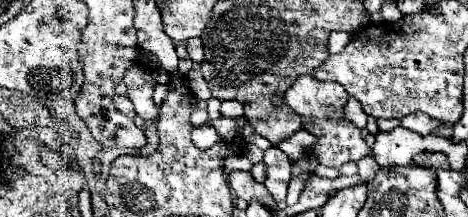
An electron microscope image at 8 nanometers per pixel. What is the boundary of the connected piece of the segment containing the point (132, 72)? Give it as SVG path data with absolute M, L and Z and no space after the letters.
M134 60L128 66L122 82L128 88L128 98L132 100L134 108L136 108L136 114L142 120L156 122L158 120L158 108L154 106L152 94L154 94L154 86L158 82L152 78L152 68L148 68L146 64Z

